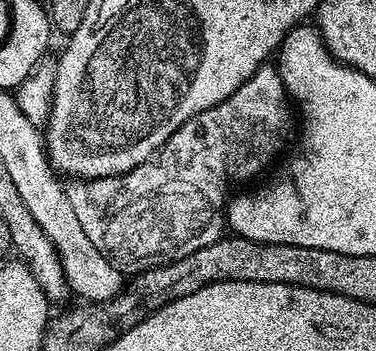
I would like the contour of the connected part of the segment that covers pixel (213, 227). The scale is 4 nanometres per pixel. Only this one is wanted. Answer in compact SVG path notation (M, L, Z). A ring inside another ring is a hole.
M270 62L261 64L256 74L244 81L231 96L224 98L224 102L184 121L162 143L157 153L144 163L119 176L101 176L95 180L71 179L66 184L68 202L72 202L76 219L84 234L88 234L92 246L103 252L108 260L152 268L156 264L184 258L200 250L200 246L222 239L224 209L228 203L226 187L230 180L250 180L260 175L273 162L274 155L282 148L282 135L290 128L290 112L292 116L286 87L277 67Z

